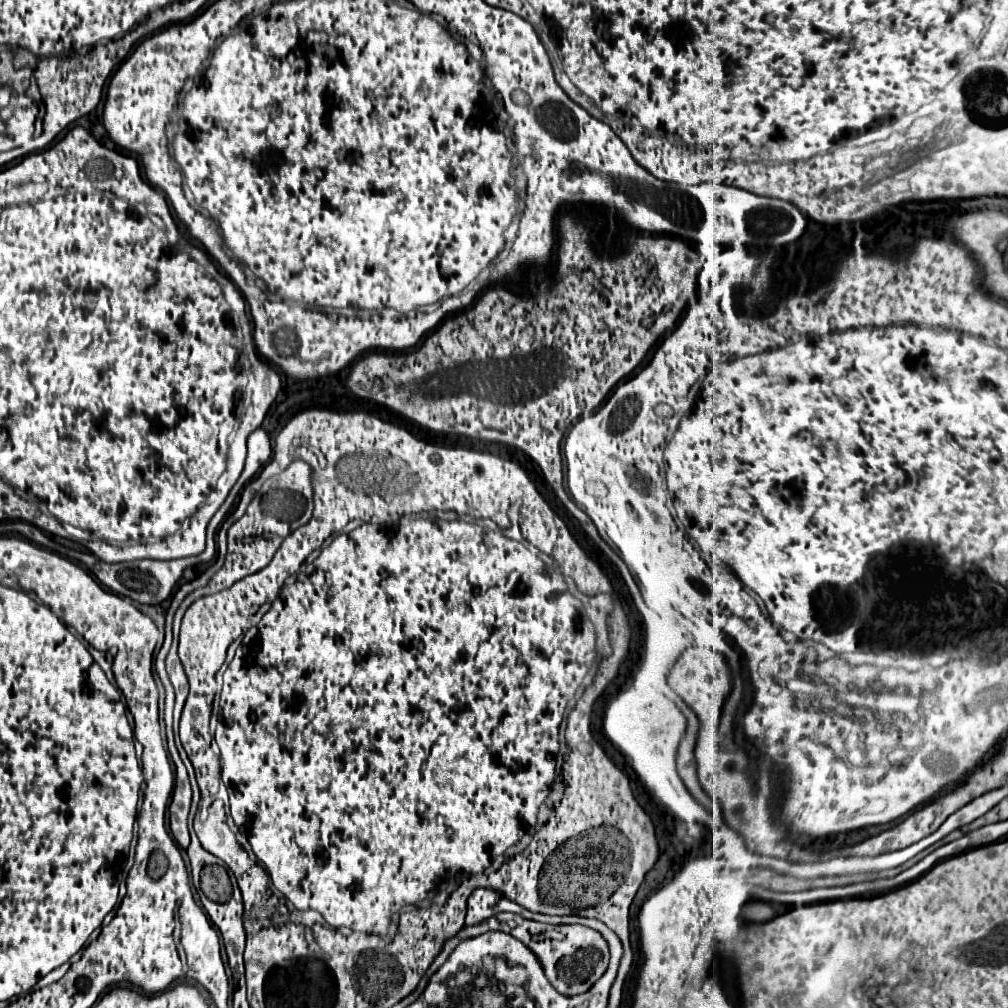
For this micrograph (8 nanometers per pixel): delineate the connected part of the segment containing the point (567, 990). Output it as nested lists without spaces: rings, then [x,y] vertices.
[[[500,912],[500,920],[496,916],[488,918],[486,922],[482,924],[476,924],[476,926],[466,926],[458,932],[458,936],[450,938],[446,944],[444,944],[444,950],[440,952],[440,956],[436,958],[436,962],[432,964],[430,974],[434,974],[442,964],[444,960],[450,956],[452,948],[456,948],[456,944],[460,944],[460,940],[466,940],[466,938],[472,938],[472,936],[480,936],[484,932],[492,932],[492,930],[498,930],[498,932],[508,932],[510,936],[514,936],[516,940],[520,940],[522,944],[526,944],[534,954],[536,958],[540,960],[542,968],[544,968],[544,974],[548,976],[548,982],[564,996],[576,996],[576,994],[584,994],[592,988],[592,984],[606,972],[608,968],[608,960],[610,960],[610,954],[608,954],[608,946],[604,942],[604,938],[592,930],[592,928],[586,928],[586,926],[580,926],[580,924],[572,924],[572,926],[550,926],[550,924],[540,924],[540,922],[532,922],[532,920],[526,920],[518,914],[508,914],[508,912]]]

